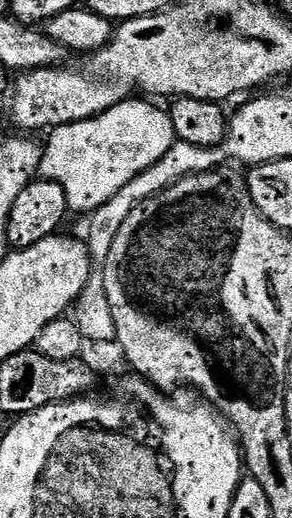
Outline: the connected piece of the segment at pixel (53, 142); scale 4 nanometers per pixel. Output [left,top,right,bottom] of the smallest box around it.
[38,99,176,215]

